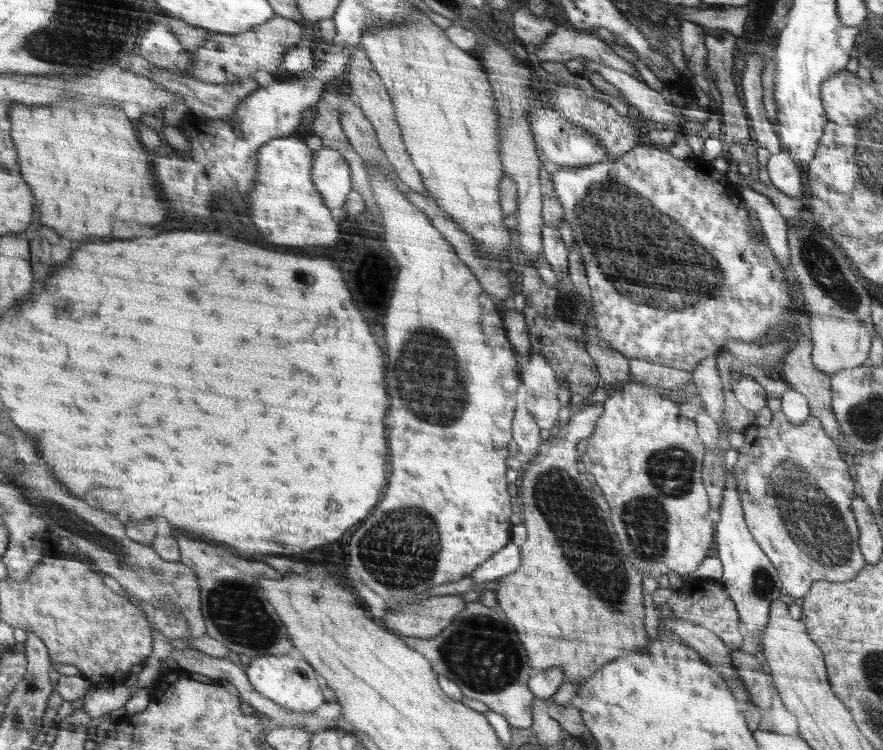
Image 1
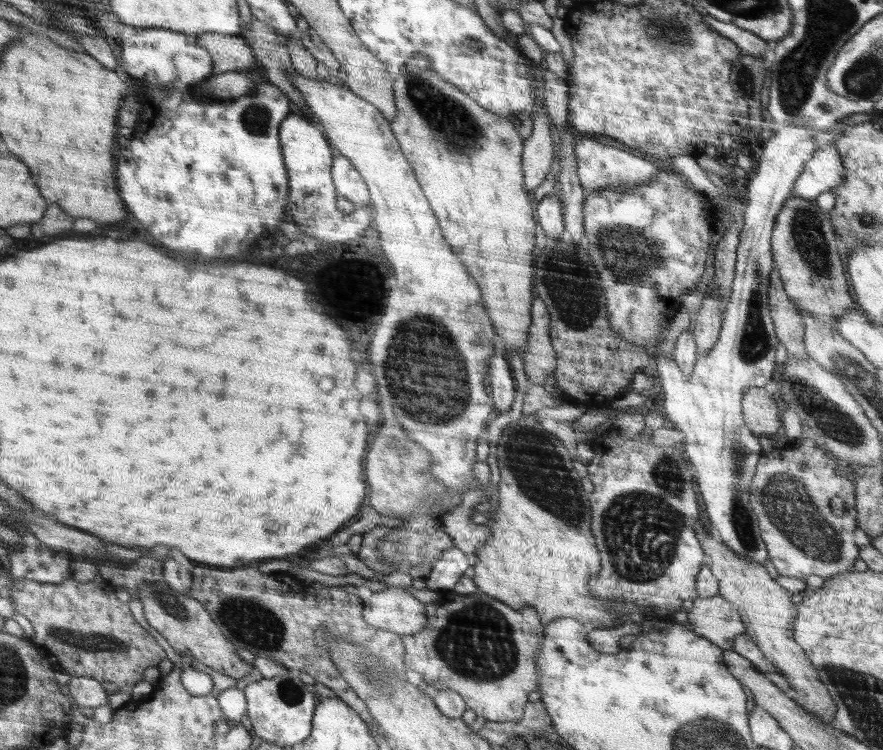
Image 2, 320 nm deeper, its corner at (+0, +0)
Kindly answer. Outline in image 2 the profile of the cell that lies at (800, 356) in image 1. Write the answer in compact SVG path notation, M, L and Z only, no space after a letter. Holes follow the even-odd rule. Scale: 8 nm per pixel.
M778 272L771 274L770 307L774 320L775 335L784 344L788 357L805 359L808 357L805 345L805 324L797 306L789 299Z

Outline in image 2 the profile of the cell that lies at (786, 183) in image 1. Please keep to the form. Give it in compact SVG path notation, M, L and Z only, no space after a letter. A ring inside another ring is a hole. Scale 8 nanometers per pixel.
M833 144L826 145L817 151L814 151L812 158L804 165L802 174L795 180L793 191L796 197L806 200L816 200L818 194L822 192L830 192L837 184L841 184L845 180L845 168L843 160Z

